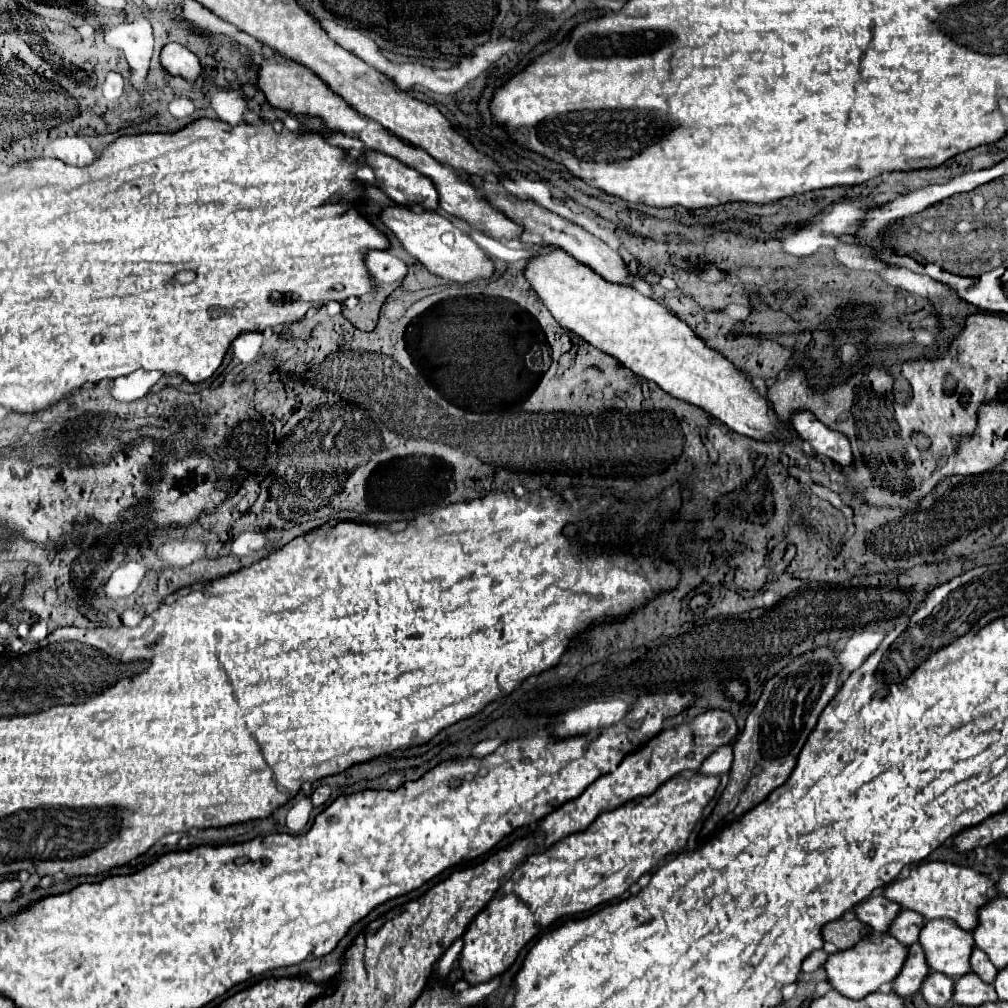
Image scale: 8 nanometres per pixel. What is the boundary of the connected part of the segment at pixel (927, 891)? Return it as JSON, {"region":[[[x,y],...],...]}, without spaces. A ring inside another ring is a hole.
{"region":[[[925,862],[911,870],[911,874],[903,880],[895,880],[883,886],[885,898],[901,904],[901,908],[913,910],[921,914],[925,920],[933,918],[949,918],[959,928],[971,930],[977,924],[977,908],[983,906],[993,894],[991,888],[995,884],[985,876],[965,866],[955,866],[949,862]]]}

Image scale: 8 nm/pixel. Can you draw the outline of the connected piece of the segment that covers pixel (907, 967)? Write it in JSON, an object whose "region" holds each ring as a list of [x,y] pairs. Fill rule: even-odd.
{"region":[[[911,944],[909,946],[909,956],[905,958],[901,974],[897,976],[897,980],[893,980],[893,992],[901,998],[915,994],[927,974],[929,974],[929,966],[925,962],[921,946]]]}

